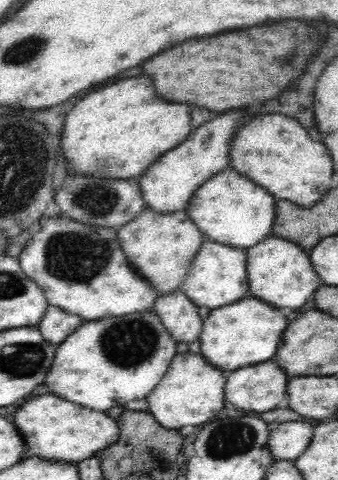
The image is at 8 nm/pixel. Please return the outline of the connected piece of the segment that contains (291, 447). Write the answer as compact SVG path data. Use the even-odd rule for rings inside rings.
M281 422L272 426L267 446L275 460L294 460L307 449L313 437L314 422Z

